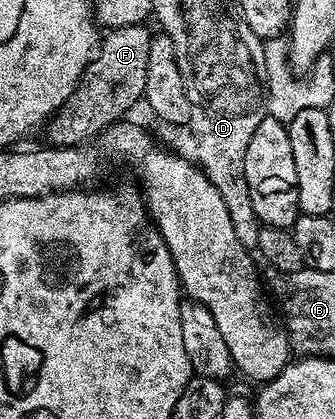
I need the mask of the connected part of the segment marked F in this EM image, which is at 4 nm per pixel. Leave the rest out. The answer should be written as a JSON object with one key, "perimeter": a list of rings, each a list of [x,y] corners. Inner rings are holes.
{"perimeter":[[[145,24],[125,25],[101,34],[96,52],[82,72],[77,87],[57,113],[46,122],[44,134],[51,146],[82,147],[94,136],[105,134],[137,101],[143,100],[148,75],[148,47],[152,36]]]}

